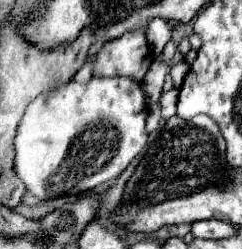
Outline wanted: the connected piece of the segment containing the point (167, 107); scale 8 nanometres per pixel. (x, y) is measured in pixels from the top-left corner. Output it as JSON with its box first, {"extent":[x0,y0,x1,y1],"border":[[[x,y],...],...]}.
{"extent":[161,89,179,119],"border":[[[171,89],[171,91],[163,93],[163,97],[161,97],[161,117],[163,117],[163,119],[169,119],[169,117],[175,115],[177,95],[179,95],[177,89]]]}

